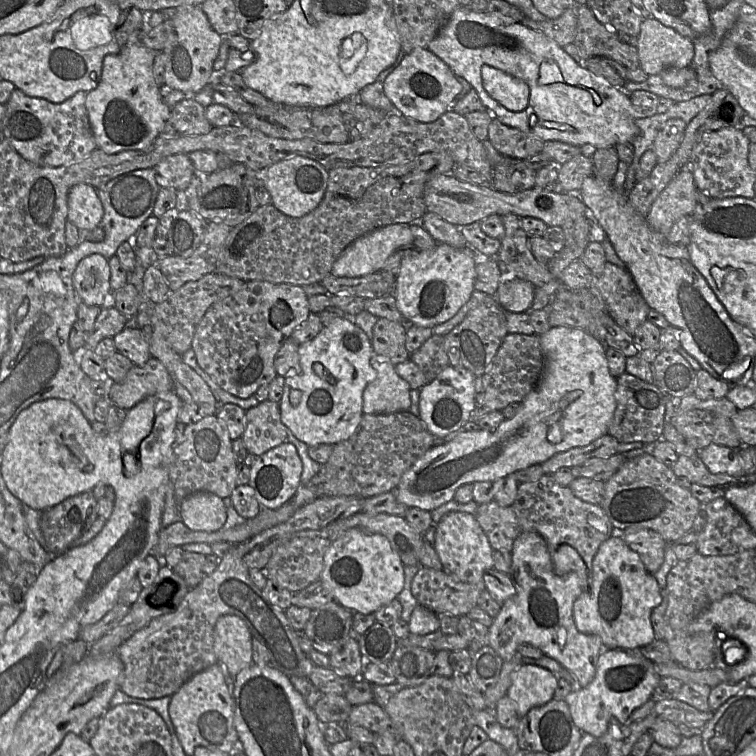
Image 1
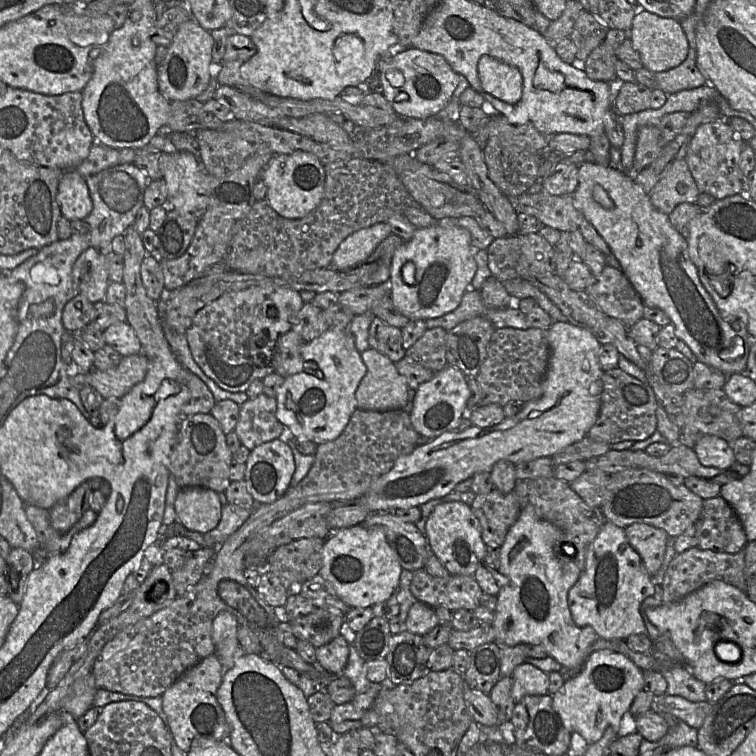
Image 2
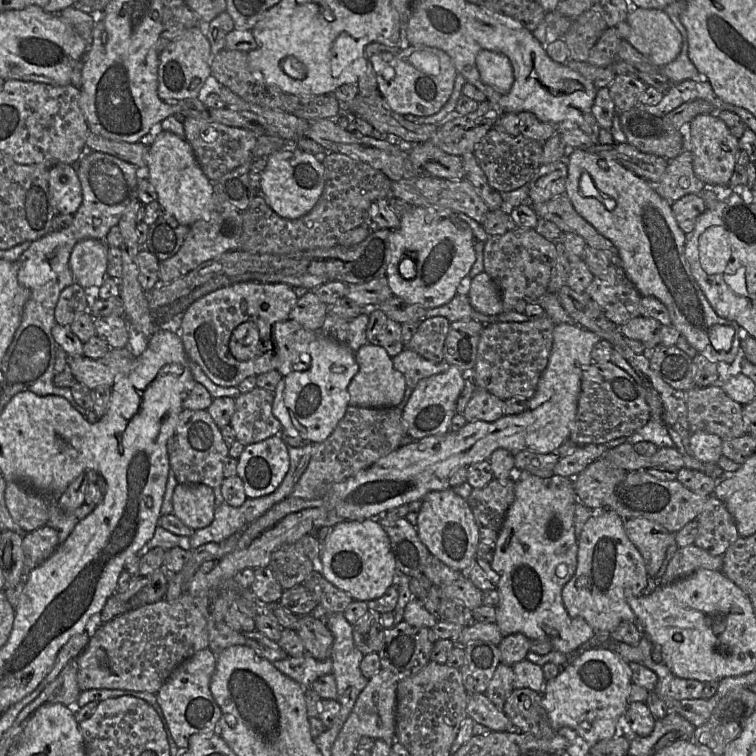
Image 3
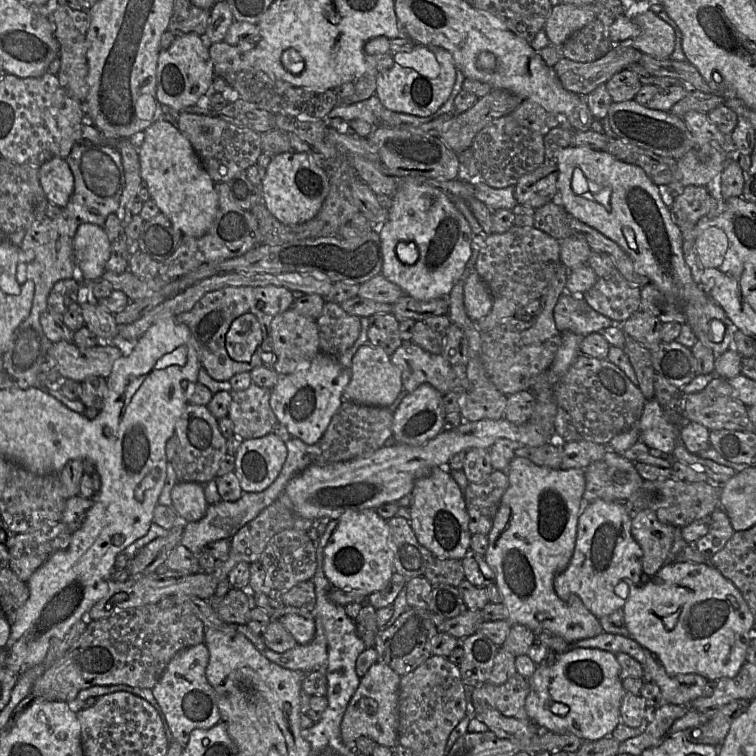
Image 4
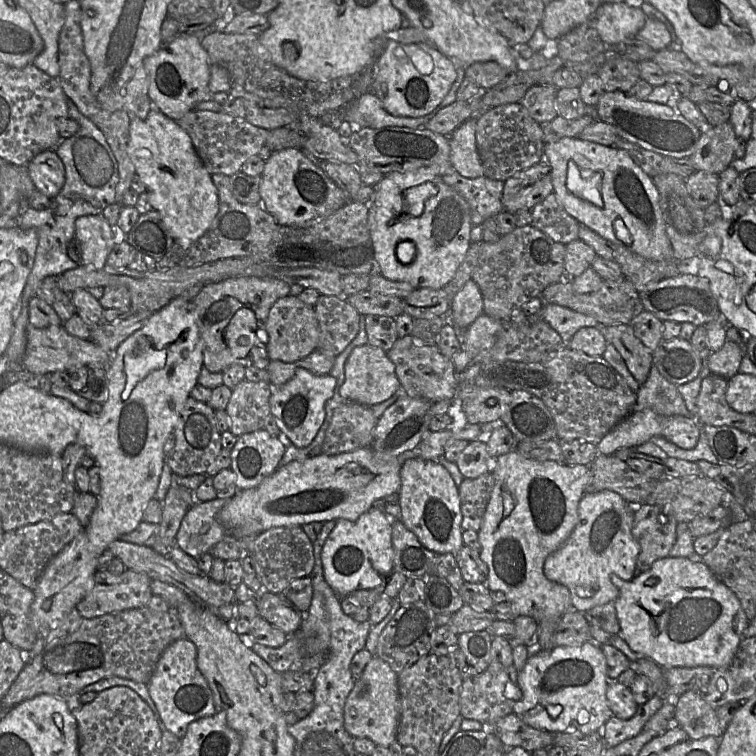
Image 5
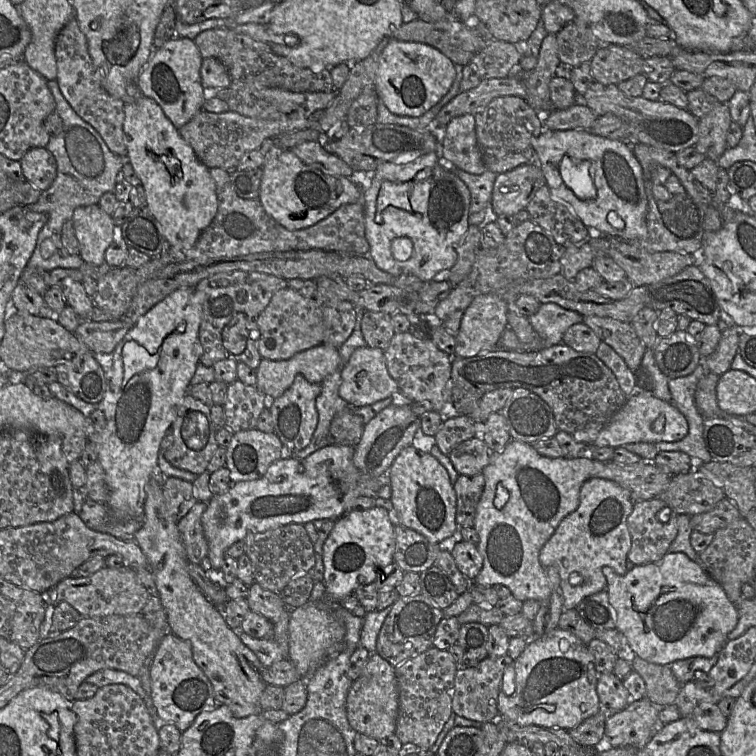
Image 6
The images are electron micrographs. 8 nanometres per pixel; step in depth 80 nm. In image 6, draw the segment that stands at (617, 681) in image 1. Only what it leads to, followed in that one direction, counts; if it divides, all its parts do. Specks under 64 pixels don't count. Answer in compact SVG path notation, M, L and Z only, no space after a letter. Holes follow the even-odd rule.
M558 628L542 637L529 642L522 654L514 660L516 690L507 696L501 689L498 696L498 710L502 718L519 725L536 725L547 728L572 730L589 717L601 710L601 703L596 691L598 672L587 648L572 633Z

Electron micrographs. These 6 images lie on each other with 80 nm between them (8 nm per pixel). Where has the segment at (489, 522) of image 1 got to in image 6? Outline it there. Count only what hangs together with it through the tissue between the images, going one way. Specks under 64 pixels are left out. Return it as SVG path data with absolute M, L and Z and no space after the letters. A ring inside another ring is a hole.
M482 473L459 475L453 488L456 494L456 523L459 528L473 527L476 509L485 487Z

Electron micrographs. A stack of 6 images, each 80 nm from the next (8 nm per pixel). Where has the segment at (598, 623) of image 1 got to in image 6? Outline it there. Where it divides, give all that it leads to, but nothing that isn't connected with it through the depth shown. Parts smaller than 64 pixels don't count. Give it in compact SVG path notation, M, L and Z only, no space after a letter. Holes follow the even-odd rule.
M592 477L581 487L577 509L561 521L542 547L540 563L544 567L558 568L565 611L575 609L583 598L605 590L604 566L611 567L619 575L626 574L634 566L627 559L632 542L627 520L634 503L628 492L617 483Z

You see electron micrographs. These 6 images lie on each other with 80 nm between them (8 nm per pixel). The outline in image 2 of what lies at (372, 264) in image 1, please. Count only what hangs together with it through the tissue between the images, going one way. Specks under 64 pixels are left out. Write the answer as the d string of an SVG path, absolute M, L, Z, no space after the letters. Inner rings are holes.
M387 222L376 223L352 233L335 251L329 268L350 270L358 266L391 234L392 228Z

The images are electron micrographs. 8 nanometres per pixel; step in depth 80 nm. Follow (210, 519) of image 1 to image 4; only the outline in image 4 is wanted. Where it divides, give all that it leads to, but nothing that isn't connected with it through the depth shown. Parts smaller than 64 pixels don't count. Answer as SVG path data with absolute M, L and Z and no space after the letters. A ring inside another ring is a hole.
M198 482L176 483L172 488L171 497L171 507L186 522L202 519L209 506L205 499L204 486Z

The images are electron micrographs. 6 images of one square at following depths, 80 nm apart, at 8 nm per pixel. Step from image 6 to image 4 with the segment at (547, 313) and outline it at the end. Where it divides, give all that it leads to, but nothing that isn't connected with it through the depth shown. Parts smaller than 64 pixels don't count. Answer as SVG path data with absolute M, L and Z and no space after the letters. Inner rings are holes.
M564 293L553 310L556 328L560 333L571 331L586 336L601 332L613 325L613 320L599 314L579 295Z

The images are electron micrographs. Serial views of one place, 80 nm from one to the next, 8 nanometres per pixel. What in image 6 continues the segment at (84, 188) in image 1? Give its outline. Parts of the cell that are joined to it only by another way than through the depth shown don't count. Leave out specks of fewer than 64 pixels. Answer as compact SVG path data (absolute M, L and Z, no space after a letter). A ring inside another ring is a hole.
M44 147L31 148L20 163L26 180L40 191L48 189L57 176L56 159Z

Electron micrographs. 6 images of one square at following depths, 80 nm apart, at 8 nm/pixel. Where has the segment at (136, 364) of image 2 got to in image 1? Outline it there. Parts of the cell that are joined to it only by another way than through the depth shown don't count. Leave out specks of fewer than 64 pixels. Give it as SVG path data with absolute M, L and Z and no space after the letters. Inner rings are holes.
M152 357L142 366L134 365L122 382L113 383L108 398L129 410L149 396L170 390L173 382L167 369Z

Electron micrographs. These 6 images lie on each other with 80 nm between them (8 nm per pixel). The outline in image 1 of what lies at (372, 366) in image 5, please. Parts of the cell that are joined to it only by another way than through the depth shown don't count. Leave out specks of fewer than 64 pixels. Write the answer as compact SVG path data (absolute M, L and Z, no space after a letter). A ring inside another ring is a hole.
M376 353L371 357L371 364L376 370L376 378L363 392L363 412L388 414L408 411L412 388L397 374L395 365L386 356Z

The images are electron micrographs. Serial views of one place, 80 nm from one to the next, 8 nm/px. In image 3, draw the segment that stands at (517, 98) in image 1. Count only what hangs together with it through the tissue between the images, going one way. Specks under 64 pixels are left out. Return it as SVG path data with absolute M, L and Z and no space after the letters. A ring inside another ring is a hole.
M482 50L476 57L481 80L500 93L508 93L514 83L513 67L508 57L489 50Z

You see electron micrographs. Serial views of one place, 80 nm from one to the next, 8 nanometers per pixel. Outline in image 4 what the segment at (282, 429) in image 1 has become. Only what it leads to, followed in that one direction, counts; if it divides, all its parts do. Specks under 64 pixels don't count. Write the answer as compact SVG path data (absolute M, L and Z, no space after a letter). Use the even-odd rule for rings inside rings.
M253 382L247 389L232 392L228 417L236 437L253 439L273 432L278 419L270 406L271 392Z

